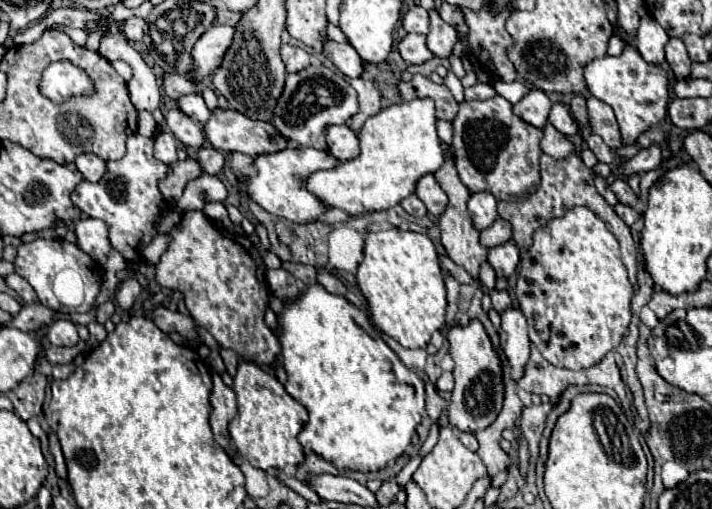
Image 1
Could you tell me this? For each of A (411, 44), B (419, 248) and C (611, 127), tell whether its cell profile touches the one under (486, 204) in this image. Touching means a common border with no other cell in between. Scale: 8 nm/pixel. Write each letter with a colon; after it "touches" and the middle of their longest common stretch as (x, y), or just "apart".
A: apart
B: apart
C: apart

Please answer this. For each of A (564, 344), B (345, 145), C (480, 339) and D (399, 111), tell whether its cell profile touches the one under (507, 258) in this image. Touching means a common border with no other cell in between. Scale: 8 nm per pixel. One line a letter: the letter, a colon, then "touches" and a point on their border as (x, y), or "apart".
A: touches (519, 259)
B: apart
C: apart
D: apart

